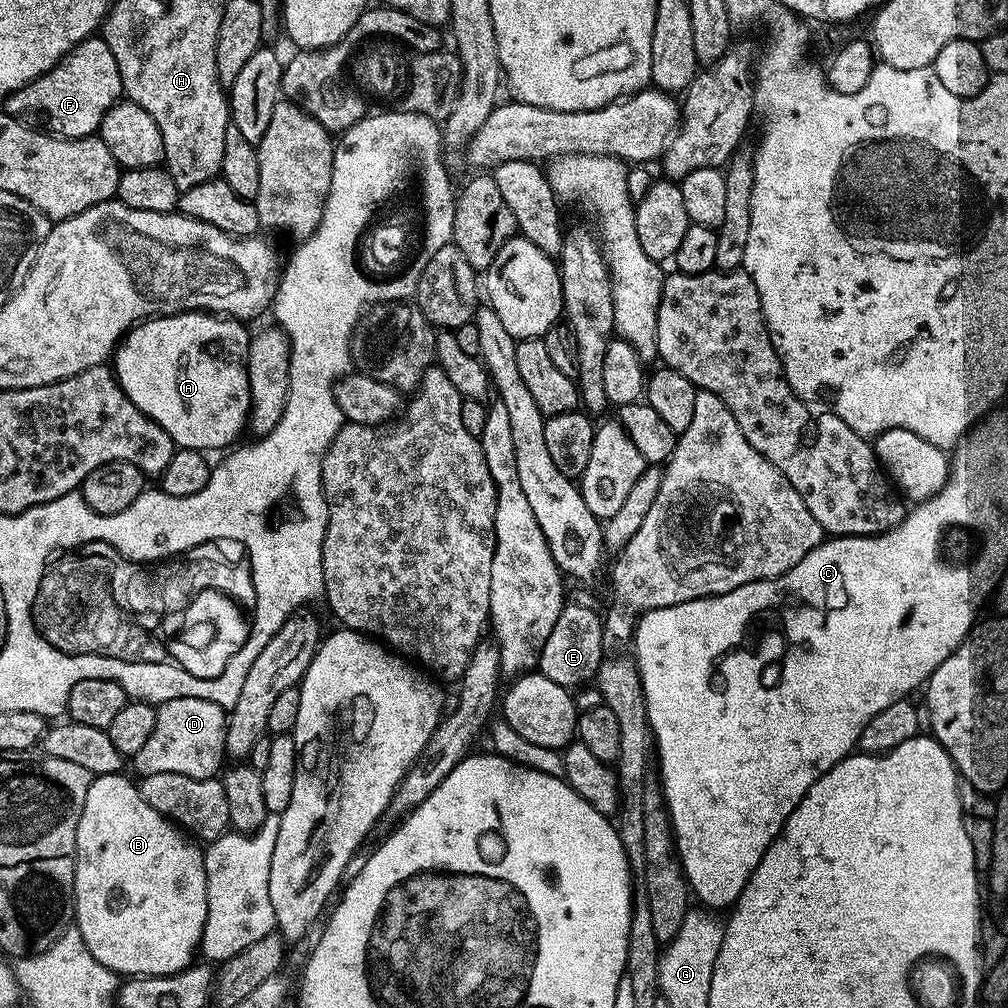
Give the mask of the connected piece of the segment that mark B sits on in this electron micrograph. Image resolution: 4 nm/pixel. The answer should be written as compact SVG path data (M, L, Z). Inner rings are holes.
M113 774L111 776L96 776L92 781L90 790L86 794L86 806L82 810L82 818L78 822L78 834L76 835L76 895L74 897L74 924L83 929L85 938L85 944L90 950L90 954L94 958L98 959L104 967L108 967L110 971L114 971L117 974L123 974L128 978L135 978L137 976L173 976L176 972L180 971L181 968L189 967L190 961L188 960L192 956L192 951L197 951L200 939L204 933L204 918L206 915L206 897L204 894L204 858L203 855L198 854L192 848L188 848L188 844L184 840L180 840L181 833L174 830L171 823L166 822L165 817L157 816L156 811L146 806L146 802L140 798L139 787L132 785L132 788L128 784L124 784L123 775Z

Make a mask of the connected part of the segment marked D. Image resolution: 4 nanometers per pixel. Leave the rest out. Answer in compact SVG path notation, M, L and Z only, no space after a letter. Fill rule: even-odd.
M174 698L156 708L154 734L134 758L140 776L186 774L190 778L213 779L226 760L224 731L228 725L226 709L206 698Z

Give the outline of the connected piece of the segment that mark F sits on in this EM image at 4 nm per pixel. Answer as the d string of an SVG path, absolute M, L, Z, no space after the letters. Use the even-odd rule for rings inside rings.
M89 38L74 46L74 50L67 52L49 72L19 88L13 96L3 101L2 108L8 115L21 124L27 124L29 128L66 140L81 140L83 136L95 136L99 133L102 118L106 118L108 111L118 103L123 91L118 62L114 62L114 54L110 54L110 46L106 46L102 38Z

